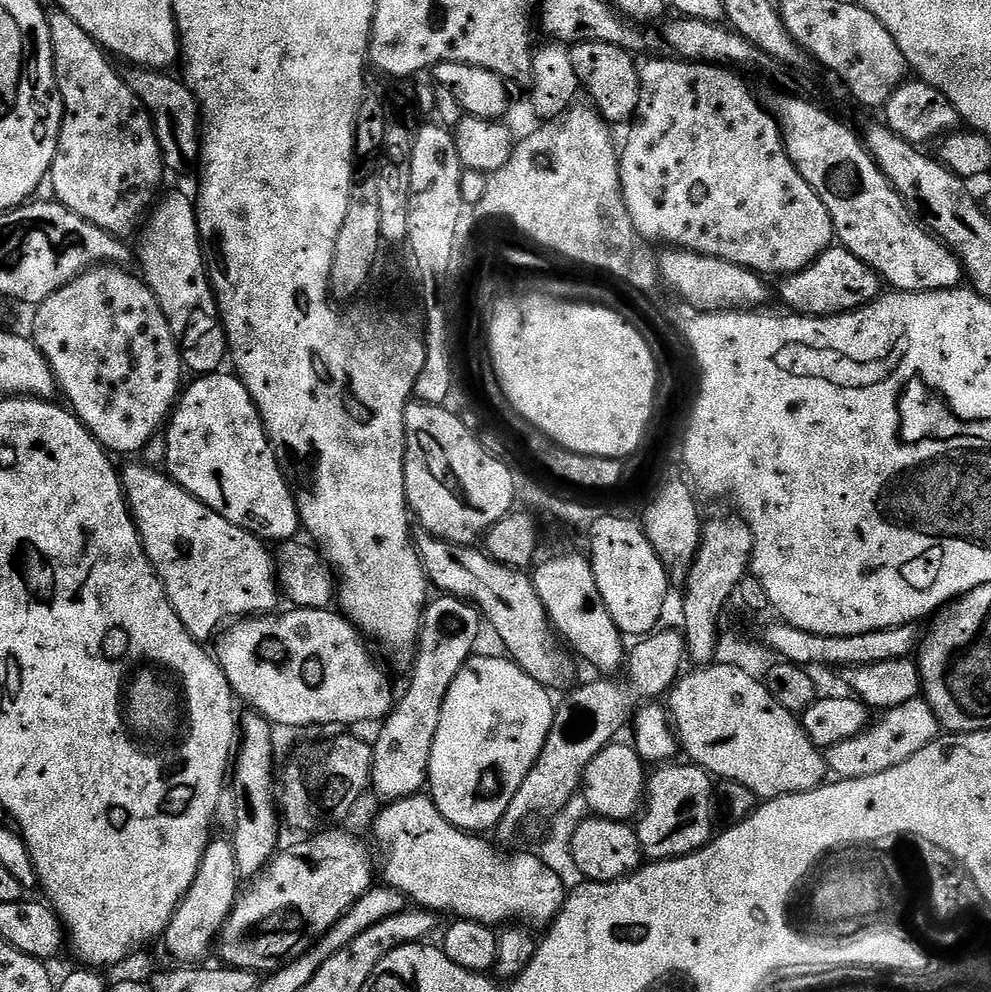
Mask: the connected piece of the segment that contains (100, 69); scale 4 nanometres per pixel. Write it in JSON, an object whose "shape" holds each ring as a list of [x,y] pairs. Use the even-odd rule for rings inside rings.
{"shape":[[[53,11],[48,25],[56,90],[64,103],[64,121],[50,173],[51,195],[86,222],[128,238],[153,207],[156,187],[166,176],[152,119],[124,84],[123,75],[116,73],[104,49],[70,14]]]}

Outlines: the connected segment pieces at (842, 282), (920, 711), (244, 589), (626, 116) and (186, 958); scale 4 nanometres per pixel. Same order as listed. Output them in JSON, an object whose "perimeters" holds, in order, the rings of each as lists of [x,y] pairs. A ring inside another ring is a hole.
{"perimeters":[[[[842,246],[827,248],[813,264],[783,277],[779,284],[780,300],[788,307],[785,309],[801,316],[840,316],[844,312],[855,312],[882,294],[878,273]]],[[[923,699],[906,702],[901,708],[883,713],[880,721],[864,729],[860,735],[827,749],[826,764],[842,780],[857,780],[874,774],[882,774],[902,762],[906,762],[918,750],[922,750],[931,740],[941,735],[942,729],[932,707]]],[[[132,464],[128,469],[123,469],[122,483],[128,511],[140,532],[142,546],[150,558],[152,568],[164,584],[168,600],[178,614],[182,626],[186,626],[186,630],[195,640],[208,642],[208,639],[211,641],[221,631],[220,623],[224,619],[232,622],[237,618],[275,613],[281,607],[279,604],[282,604],[282,593],[269,545],[253,532],[226,522],[222,514],[214,514],[214,510],[198,502],[198,498],[178,486],[171,476],[160,472],[155,472],[144,464]]],[[[606,42],[574,44],[570,48],[574,62],[574,74],[580,79],[583,91],[592,95],[591,103],[609,125],[627,125],[636,115],[640,101],[640,72],[633,53]]],[[[213,839],[204,851],[202,862],[198,866],[198,874],[190,886],[188,893],[182,898],[180,905],[174,910],[168,928],[163,934],[162,944],[181,965],[192,966],[203,958],[207,952],[213,951],[216,937],[219,936],[226,918],[232,912],[238,899],[238,873],[231,839]]]]}

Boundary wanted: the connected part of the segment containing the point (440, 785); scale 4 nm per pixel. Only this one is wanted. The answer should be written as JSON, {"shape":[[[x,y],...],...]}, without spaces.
{"shape":[[[473,655],[458,670],[458,678],[450,682],[446,702],[438,718],[438,734],[434,734],[434,746],[430,750],[427,791],[444,816],[447,823],[453,824],[461,832],[469,834],[488,834],[493,831],[494,820],[506,814],[518,786],[530,774],[536,765],[538,754],[550,734],[552,714],[554,711],[553,693],[538,683],[530,674],[523,672],[507,655],[480,656]]]}

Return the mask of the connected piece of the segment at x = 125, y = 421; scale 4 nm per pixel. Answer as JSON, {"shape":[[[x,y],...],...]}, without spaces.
{"shape":[[[97,266],[91,268],[88,272],[83,272],[78,278],[74,278],[74,282],[62,286],[62,290],[50,294],[50,298],[46,298],[40,303],[35,312],[36,317],[32,320],[32,332],[30,331],[31,339],[36,341],[36,348],[46,358],[48,365],[51,366],[52,373],[56,376],[59,391],[62,396],[64,392],[65,398],[69,400],[67,403],[70,405],[71,411],[88,427],[89,434],[112,454],[117,454],[116,452],[136,452],[139,448],[146,447],[148,439],[159,428],[161,431],[162,425],[169,419],[170,413],[177,403],[178,393],[182,388],[182,383],[180,384],[182,365],[180,351],[176,349],[176,343],[174,342],[174,334],[170,334],[170,326],[166,322],[166,314],[162,314],[154,294],[144,284],[143,279],[136,274],[131,276],[128,270],[120,266]]]}

